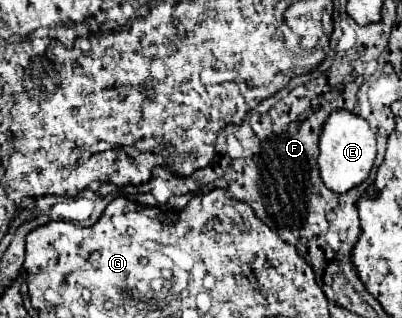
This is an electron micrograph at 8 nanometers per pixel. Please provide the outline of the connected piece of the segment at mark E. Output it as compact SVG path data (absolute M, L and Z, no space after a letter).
M333 112L319 138L319 172L325 182L325 186L337 194L345 194L367 180L373 162L375 162L375 134L371 132L369 124L351 112Z

